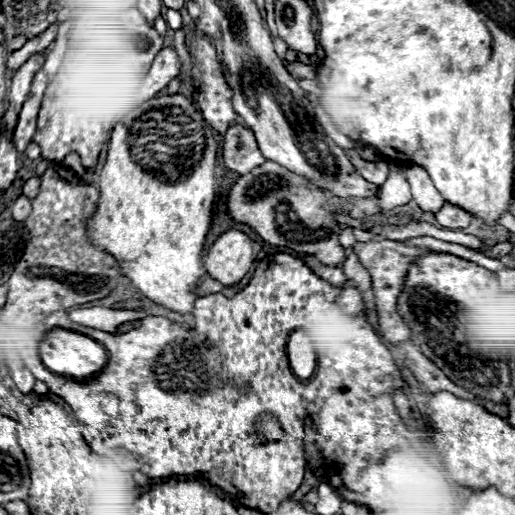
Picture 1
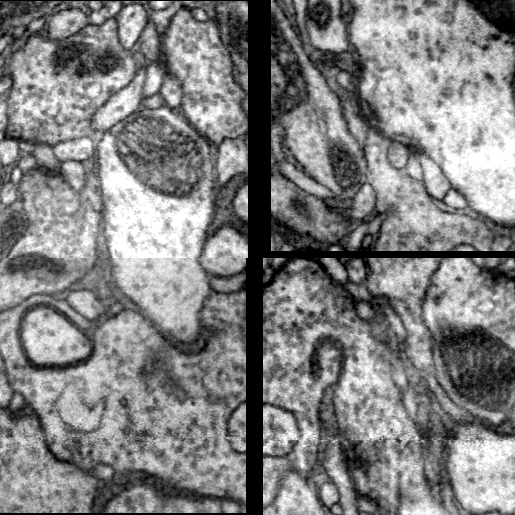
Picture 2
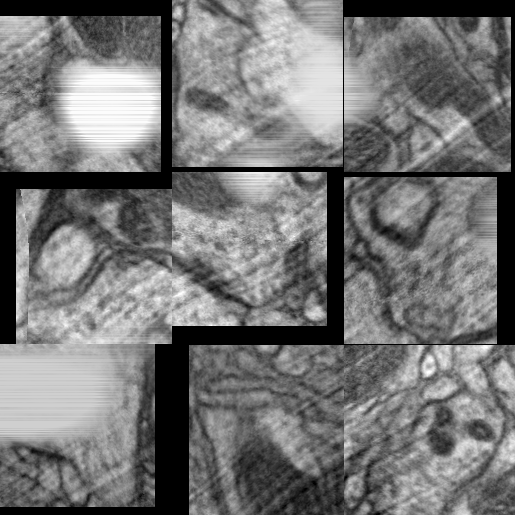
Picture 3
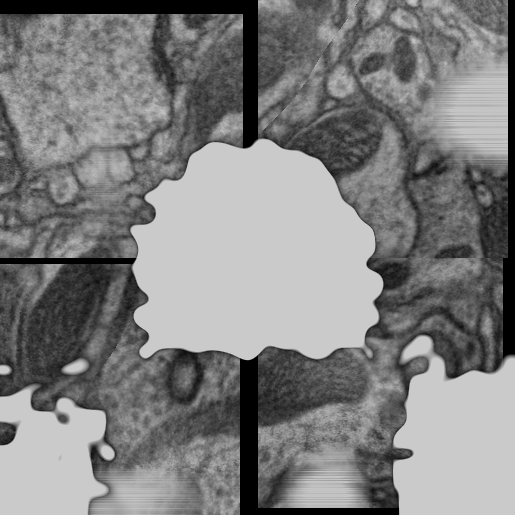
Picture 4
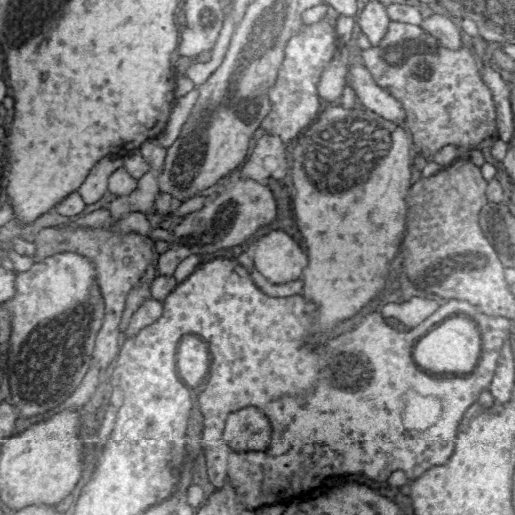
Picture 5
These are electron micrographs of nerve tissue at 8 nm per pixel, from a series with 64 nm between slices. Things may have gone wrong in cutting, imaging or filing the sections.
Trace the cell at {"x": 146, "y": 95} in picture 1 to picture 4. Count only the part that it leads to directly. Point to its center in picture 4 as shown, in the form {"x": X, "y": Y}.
{"x": 339, "y": 84}

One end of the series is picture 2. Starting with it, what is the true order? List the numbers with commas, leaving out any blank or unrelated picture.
2, 5, 1, 3, 4

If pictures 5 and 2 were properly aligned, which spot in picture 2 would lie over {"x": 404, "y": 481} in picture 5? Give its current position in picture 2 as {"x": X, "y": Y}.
{"x": 98, "y": 478}

